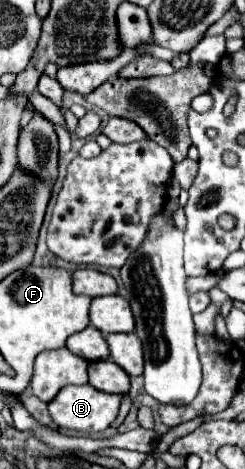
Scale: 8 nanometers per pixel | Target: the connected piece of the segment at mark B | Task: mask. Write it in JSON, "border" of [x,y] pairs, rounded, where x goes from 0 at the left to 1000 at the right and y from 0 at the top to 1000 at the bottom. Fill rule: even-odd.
{"border":[[[363,819],[339,823],[265,823],[241,832],[241,840],[200,857],[200,883],[216,900],[241,913],[282,917],[339,917],[339,921],[412,921],[453,908],[453,900],[478,891],[486,878],[486,840],[429,840]]]}

